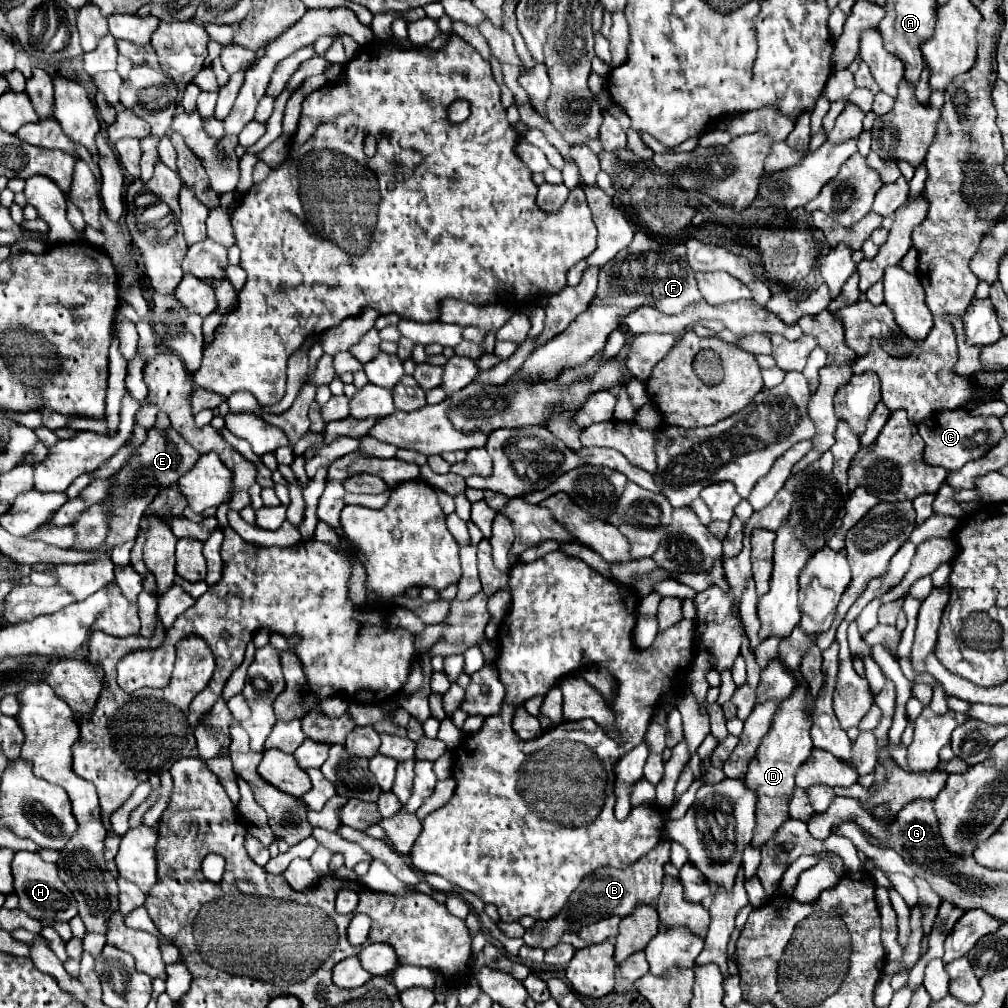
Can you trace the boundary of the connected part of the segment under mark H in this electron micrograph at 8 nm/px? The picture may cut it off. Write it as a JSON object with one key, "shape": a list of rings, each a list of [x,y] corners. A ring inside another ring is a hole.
{"shape":[[[17,852],[11,862],[15,880],[15,894],[19,896],[19,908],[33,918],[45,918],[47,922],[69,922],[77,914],[77,900],[65,882],[59,878],[57,866],[45,862],[37,852]]]}

